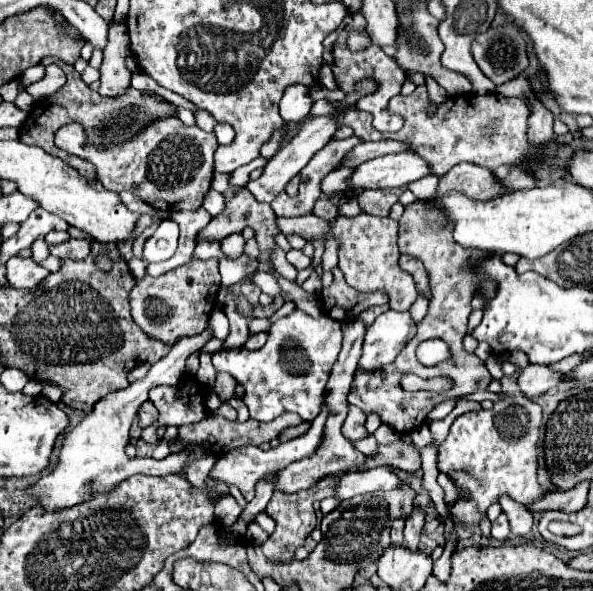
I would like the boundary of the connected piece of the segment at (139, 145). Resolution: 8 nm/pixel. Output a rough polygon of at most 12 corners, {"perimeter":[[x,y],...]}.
{"perimeter":[[176,116],[98,150],[80,124],[56,146],[112,192],[162,212],[202,206],[216,136]]}

